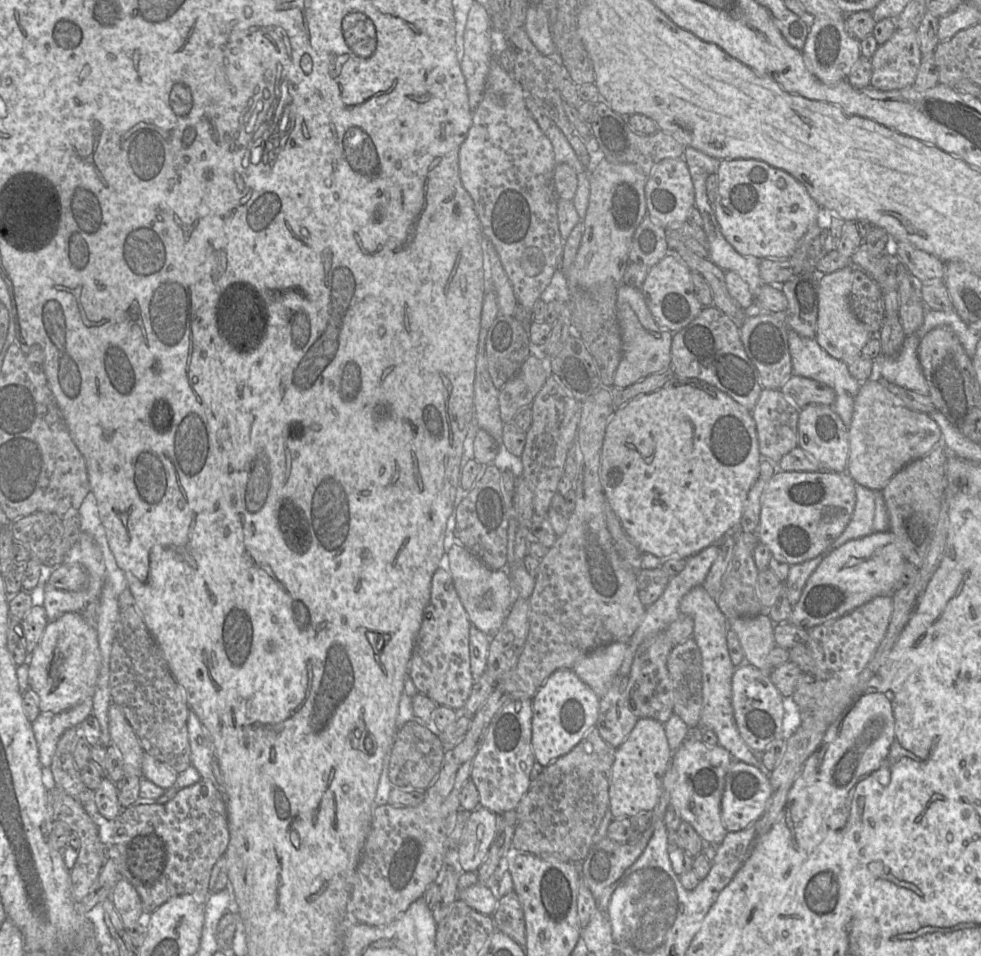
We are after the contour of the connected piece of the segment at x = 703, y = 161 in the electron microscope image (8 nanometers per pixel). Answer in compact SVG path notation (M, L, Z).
M684 146L683 158L688 165L695 191L694 206L701 209L705 200L706 180L709 175L717 173L721 160L690 146Z

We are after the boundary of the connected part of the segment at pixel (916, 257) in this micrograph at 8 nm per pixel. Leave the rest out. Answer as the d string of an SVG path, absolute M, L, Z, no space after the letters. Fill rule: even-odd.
M896 241L896 255L908 270L922 283L944 278L944 263L936 256L923 250L915 248L913 245Z

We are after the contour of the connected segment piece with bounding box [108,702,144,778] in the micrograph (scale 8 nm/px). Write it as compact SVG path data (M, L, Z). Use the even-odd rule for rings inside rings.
M113 702L108 708L108 725L111 745L120 751L124 762L124 771L132 772L142 778L141 764L144 750L122 709Z

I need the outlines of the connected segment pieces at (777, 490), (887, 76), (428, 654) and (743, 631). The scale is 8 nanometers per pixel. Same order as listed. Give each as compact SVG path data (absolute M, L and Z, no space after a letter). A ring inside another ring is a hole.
M777 471L769 480L761 495L760 519L759 525L757 526L758 541L759 543L766 545L772 555L782 556L791 566L808 561L825 552L841 535L853 515L855 503L855 482L847 473L836 473L830 471Z
M896 29L892 36L879 45L871 58L870 85L882 91L898 90L912 86L921 65L922 54L917 30Z
M439 566L431 578L429 599L422 613L407 672L418 694L439 706L462 709L471 693L474 680L470 667L470 627L469 616L450 572L446 567Z
M767 612L752 617L741 617L728 621L737 634L745 658L760 671L770 674L775 668L768 662L769 652L776 646L774 622Z

